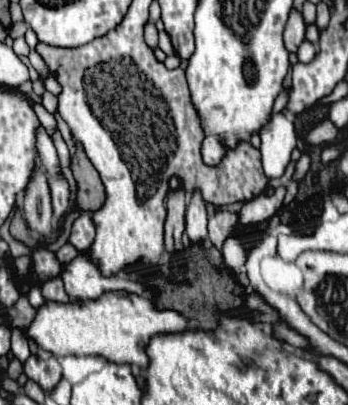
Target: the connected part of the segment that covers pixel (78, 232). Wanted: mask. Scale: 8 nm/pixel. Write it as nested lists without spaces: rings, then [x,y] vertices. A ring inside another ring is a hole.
[[[82,213],[82,215],[74,221],[74,225],[72,225],[68,243],[74,245],[80,253],[88,253],[88,249],[92,247],[94,237],[96,237],[96,227],[92,225],[92,217],[90,217],[88,213]]]

